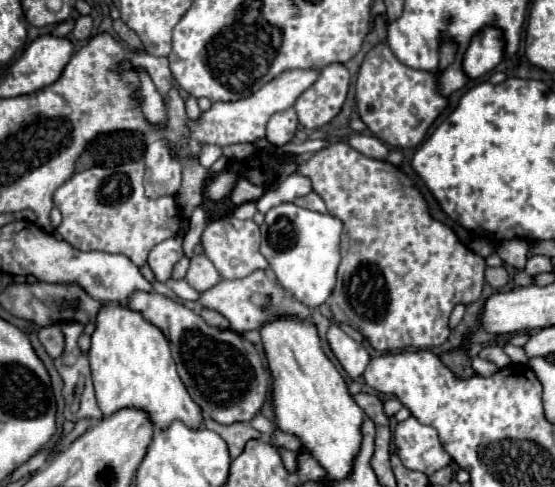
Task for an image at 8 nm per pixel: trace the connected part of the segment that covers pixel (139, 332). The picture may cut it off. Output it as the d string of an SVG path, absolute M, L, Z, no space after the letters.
M103 304L95 320L95 332L91 334L89 362L97 404L105 416L121 408L141 408L159 430L175 420L191 428L201 426L201 408L191 400L175 370L167 338L141 312L123 304Z

